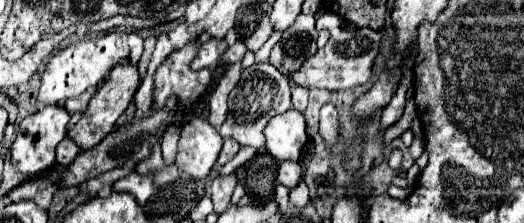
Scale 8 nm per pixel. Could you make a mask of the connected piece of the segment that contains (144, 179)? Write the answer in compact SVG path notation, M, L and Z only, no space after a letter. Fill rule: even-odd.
M132 172L130 176L118 180L114 186L112 186L114 192L128 192L136 198L136 202L140 206L146 204L146 200L154 194L154 182L152 182L152 176L140 176L138 172Z

